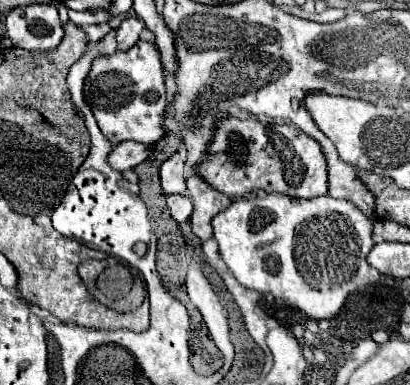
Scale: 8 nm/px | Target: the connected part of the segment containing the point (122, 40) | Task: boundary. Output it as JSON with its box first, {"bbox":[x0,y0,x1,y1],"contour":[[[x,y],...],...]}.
{"bbox":[115,16,145,52],"contour":[[[135,16],[133,18],[127,18],[121,22],[121,26],[115,30],[115,38],[117,38],[117,50],[125,52],[129,50],[137,40],[139,40],[139,34],[141,30],[145,28],[145,24],[141,20],[137,20]]]}

